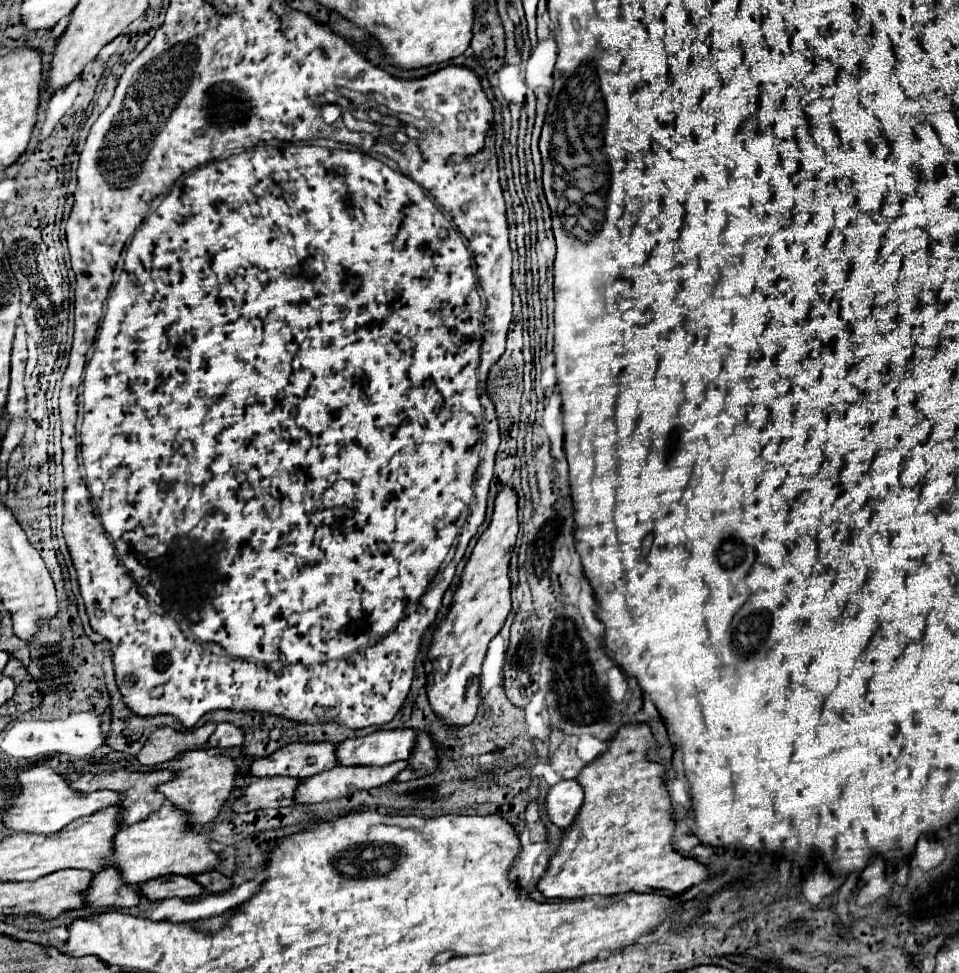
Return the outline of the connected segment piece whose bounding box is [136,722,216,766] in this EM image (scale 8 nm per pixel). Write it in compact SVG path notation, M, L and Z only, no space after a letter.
M204 724L192 732L176 732L172 728L158 728L150 734L142 750L138 752L138 760L144 766L156 766L168 760L174 760L176 754L182 754L186 750L194 750L208 742L210 734L214 732L216 724Z

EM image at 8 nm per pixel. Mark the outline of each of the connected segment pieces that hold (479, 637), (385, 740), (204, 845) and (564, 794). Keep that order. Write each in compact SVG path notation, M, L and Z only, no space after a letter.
M504 486L496 498L492 522L476 542L464 566L460 584L452 598L450 612L434 630L430 650L424 660L426 692L430 706L434 708L436 716L440 716L440 720L450 728L468 726L476 718L476 710L480 704L478 680L488 642L500 632L512 608L508 562L518 534L516 510L518 498L512 488Z
M378 730L364 738L350 738L336 744L338 766L386 766L390 762L406 760L410 748L414 748L414 730Z
M164 802L162 808L150 814L146 820L134 826L124 826L116 832L112 840L110 866L120 870L126 884L134 886L168 874L192 876L212 870L218 866L218 854L210 850L208 832L196 834L196 830L188 824L188 816L178 812L178 808L174 808L170 802Z
M560 780L548 790L544 806L546 806L546 816L558 828L568 828L582 806L580 784L576 780Z

